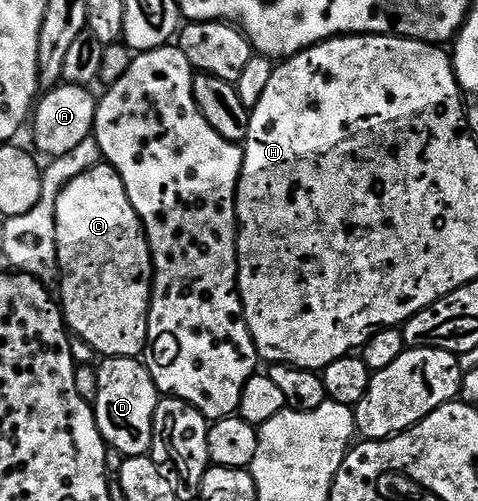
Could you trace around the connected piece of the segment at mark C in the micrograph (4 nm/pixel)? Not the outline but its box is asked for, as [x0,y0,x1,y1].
[55,164,152,358]

